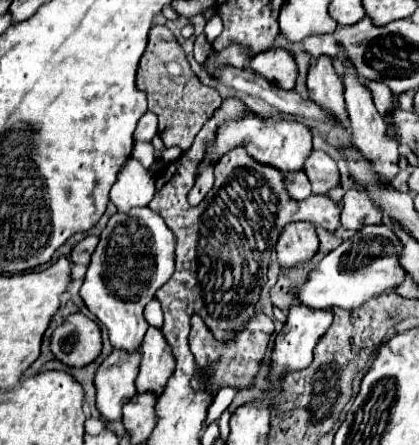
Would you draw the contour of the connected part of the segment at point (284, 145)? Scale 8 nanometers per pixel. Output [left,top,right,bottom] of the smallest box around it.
[204,116,314,174]

